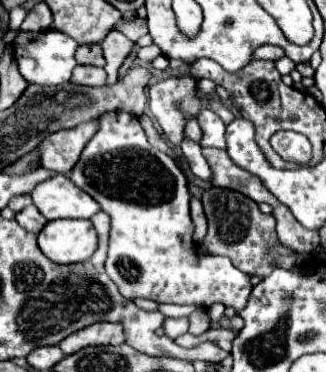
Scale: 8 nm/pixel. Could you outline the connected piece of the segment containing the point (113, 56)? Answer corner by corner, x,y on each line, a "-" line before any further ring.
108,33
106,39
102,41
102,49
104,49
104,59
106,59
106,73
108,73
108,85
116,83
118,79
118,67
122,65
122,61
126,59
126,55
132,51
134,43
124,37
122,33

